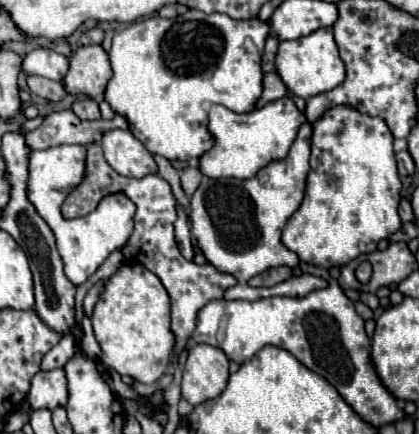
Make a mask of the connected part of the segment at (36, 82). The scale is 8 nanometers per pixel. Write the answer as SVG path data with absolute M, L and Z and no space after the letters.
M28 76L28 88L30 88L30 92L34 92L40 98L46 98L50 102L58 102L66 96L62 82L54 82L54 80L48 80L42 76Z

